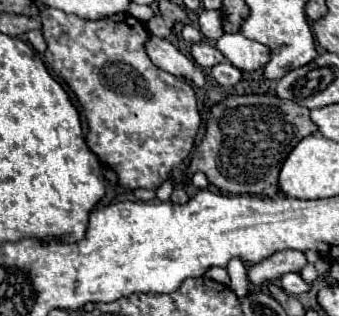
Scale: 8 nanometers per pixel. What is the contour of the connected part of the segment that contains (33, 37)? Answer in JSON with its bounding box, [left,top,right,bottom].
[26,31,46,55]

